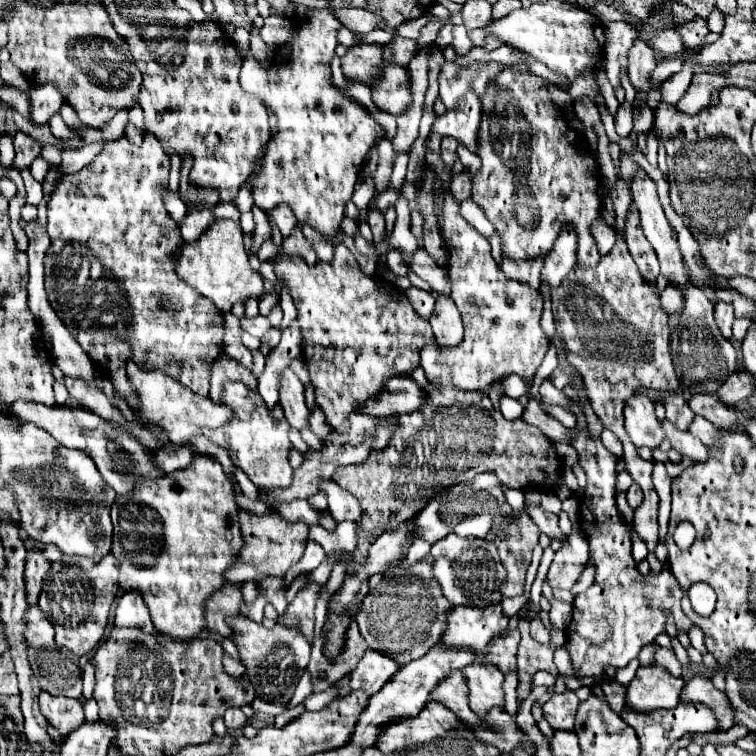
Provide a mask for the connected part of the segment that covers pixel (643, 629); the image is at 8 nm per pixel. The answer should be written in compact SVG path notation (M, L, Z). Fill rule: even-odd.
M587 430L581 432L573 432L571 436L571 446L577 450L579 456L579 466L585 470L587 474L587 486L581 498L581 508L579 508L579 516L581 516L581 526L585 532L585 538L589 542L589 554L591 560L595 564L595 582L591 588L587 588L585 592L577 594L575 602L573 602L573 614L571 614L571 622L565 628L565 648L569 652L571 664L573 664L573 672L577 678L583 676L601 676L603 668L609 664L613 668L625 668L633 658L637 658L637 654L641 652L643 646L651 644L655 640L657 634L661 634L665 630L665 610L669 610L677 622L679 630L689 630L693 626L693 622L683 614L681 610L681 598L683 598L683 588L679 588L677 578L671 576L671 572L661 572L661 574L649 574L647 578L643 578L633 562L631 556L631 540L633 538L633 528L631 524L625 522L625 518L621 516L617 504L615 504L615 486L617 486L617 456L613 452L609 452L603 444L601 438L593 438ZM647 598L651 598L653 608L647 608Z

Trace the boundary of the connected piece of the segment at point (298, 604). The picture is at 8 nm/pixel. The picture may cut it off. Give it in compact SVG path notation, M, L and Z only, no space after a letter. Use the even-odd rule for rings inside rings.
M309 584L307 588L299 590L295 600L287 606L285 614L279 618L281 624L293 624L301 628L303 636L307 636L309 642L313 642L313 624L315 624L313 610L315 610L315 600L319 596L319 590L321 586L317 584Z

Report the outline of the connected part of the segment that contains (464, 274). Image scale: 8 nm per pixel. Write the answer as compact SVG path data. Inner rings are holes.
M435 180L435 200L445 200L439 232L449 254L447 272L451 280L451 298L457 302L461 312L465 338L455 348L441 348L436 342L426 344L421 348L421 368L431 384L451 384L483 393L488 391L493 381L507 378L509 374L517 374L523 380L533 382L533 376L549 350L549 338L539 324L543 314L543 298L529 284L509 280L501 272L499 264L491 256L487 238L463 220L459 214L459 204L451 192L439 194L439 188L441 182Z

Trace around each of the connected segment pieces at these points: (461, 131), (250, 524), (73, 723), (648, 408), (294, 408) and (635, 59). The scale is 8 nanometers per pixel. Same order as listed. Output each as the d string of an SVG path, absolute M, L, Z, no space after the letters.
M471 90L455 104L455 108L447 110L445 116L435 118L431 132L425 140L425 148L429 148L431 152L441 152L441 140L449 136L465 144L471 152L477 152L479 122L481 122L481 102L477 94Z
M271 510L263 516L251 514L251 512L239 512L239 526L241 526L241 536L243 536L243 548L237 554L239 562L243 564L253 564L261 570L263 576L285 576L285 572L301 560L309 536L309 526L301 522L287 522L281 518L279 512Z
M41 692L39 696L39 708L47 722L55 726L61 734L61 738L67 738L69 732L73 732L77 726L85 722L83 714L83 704L75 698L67 696L51 696L47 692Z
M633 394L623 408L625 430L635 446L657 448L665 438L661 422L655 416L655 406L645 394Z
M285 368L281 374L281 386L279 386L279 406L283 408L283 414L291 428L301 430L309 426L309 408L305 406L303 398L303 384L299 378L291 372L291 368Z
M637 38L635 44L633 44L633 48L629 50L629 78L631 78L631 82L639 90L639 106L635 110L641 110L641 106L647 100L649 74L655 68L655 64L657 64L655 52L643 40Z

